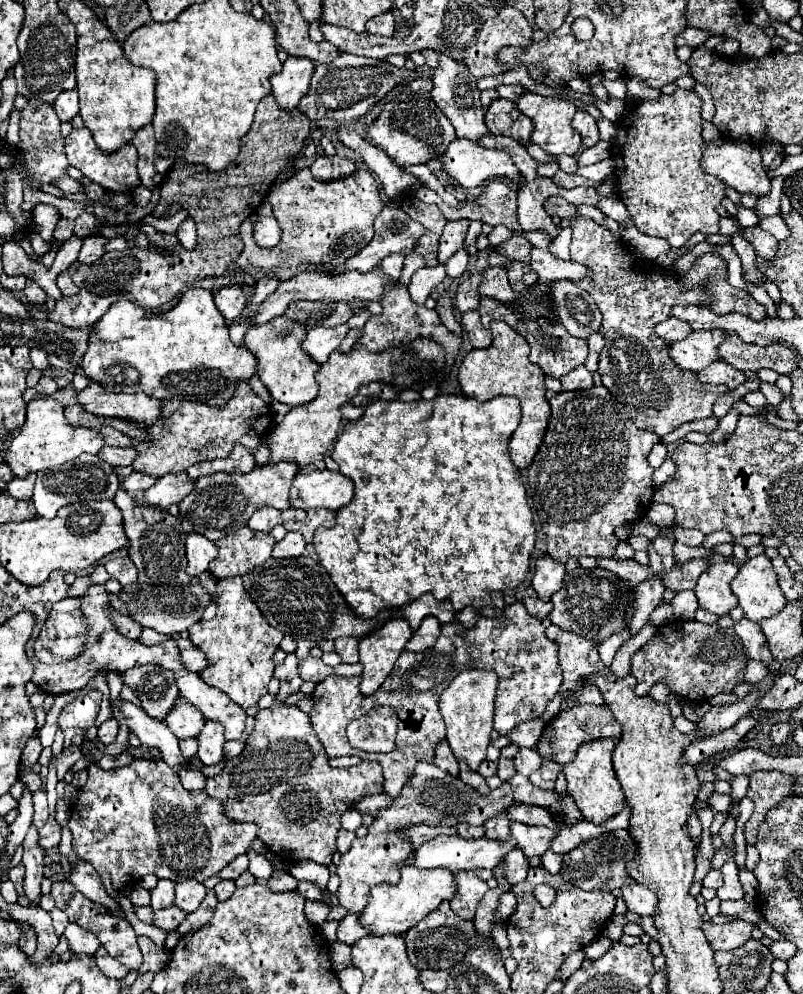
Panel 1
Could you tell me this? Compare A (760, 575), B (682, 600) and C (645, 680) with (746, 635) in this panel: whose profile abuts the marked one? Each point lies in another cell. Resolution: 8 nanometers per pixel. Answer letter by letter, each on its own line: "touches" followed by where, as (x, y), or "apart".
A: touches (751, 620)
B: apart
C: touches (741, 642)

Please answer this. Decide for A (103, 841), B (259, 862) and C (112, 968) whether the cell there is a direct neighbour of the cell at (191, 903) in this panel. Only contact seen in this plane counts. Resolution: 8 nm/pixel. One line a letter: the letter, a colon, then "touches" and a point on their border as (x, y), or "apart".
A: touches (190, 878)
B: apart
C: apart

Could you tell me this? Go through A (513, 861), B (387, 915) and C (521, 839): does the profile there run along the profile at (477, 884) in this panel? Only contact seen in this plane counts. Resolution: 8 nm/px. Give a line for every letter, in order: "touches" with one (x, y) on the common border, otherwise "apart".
A: apart
B: touches (453, 886)
C: apart

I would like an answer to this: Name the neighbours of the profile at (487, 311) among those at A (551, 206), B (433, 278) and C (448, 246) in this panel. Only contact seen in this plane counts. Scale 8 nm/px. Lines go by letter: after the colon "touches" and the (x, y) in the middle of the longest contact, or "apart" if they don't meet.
A: apart
B: apart
C: apart

